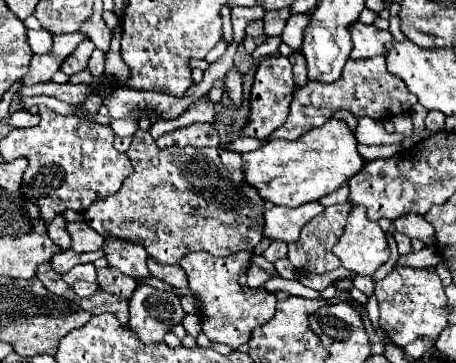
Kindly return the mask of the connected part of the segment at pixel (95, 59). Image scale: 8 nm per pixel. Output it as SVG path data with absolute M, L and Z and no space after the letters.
M93 53L89 62L88 69L95 76L103 76L105 73L105 54Z

